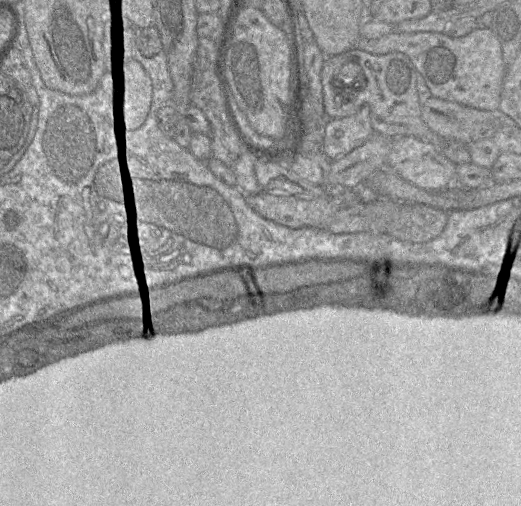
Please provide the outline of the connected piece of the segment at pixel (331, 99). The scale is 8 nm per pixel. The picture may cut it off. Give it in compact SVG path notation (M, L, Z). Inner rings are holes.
M355 46L343 53L326 56L321 72L321 82L323 87L324 109L330 119L350 116L358 112L364 105L368 105L370 108L370 119L374 133L390 138L397 138L405 135L414 136L435 146L445 157L456 165L471 163L471 156L467 144L440 136L431 130L423 120L422 104L420 102L416 84L416 69L409 57L404 53L390 52L387 54L373 54ZM349 61L357 62L362 68L362 89L358 92L346 93L343 88L337 88L334 85L334 78L337 71Z

